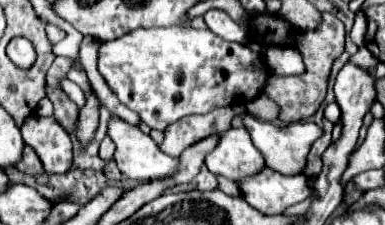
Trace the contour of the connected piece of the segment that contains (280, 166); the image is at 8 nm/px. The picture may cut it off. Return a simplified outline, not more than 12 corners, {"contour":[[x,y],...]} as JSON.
{"contour":[[243,112],[243,126],[281,174],[305,168],[323,134],[313,122],[277,128]]}

